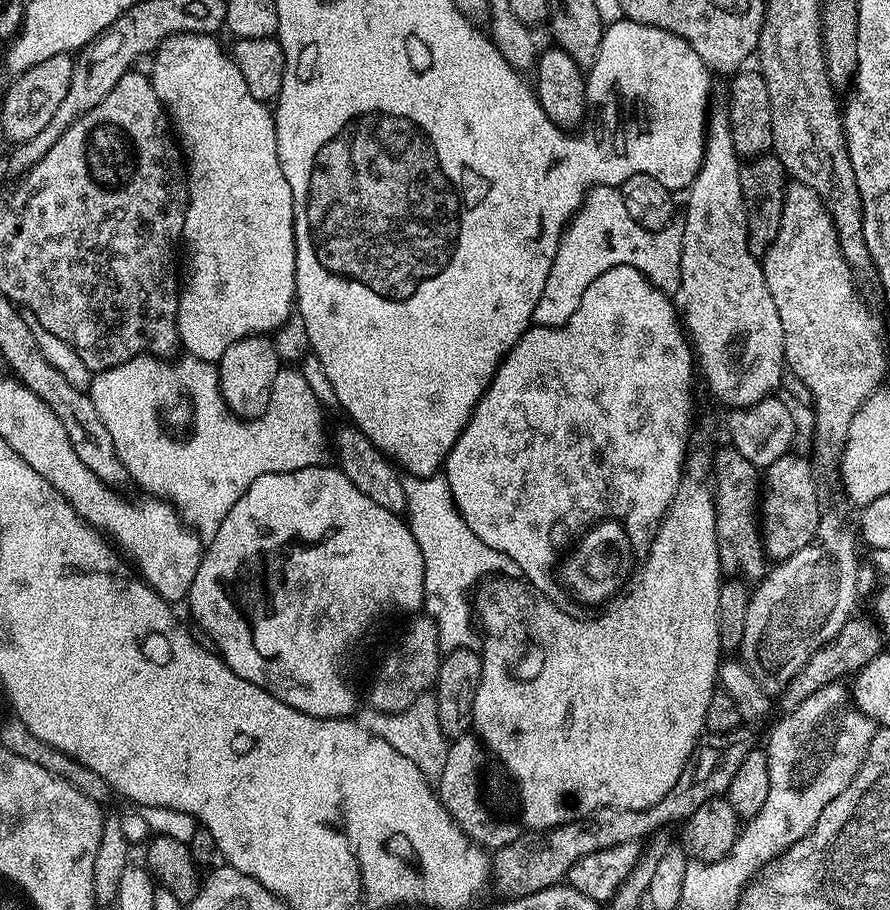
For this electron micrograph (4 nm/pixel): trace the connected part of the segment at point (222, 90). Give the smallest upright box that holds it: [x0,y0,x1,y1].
[150,32,296,362]

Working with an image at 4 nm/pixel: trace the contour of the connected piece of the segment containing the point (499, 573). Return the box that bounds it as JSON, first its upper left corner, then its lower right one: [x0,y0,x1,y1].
[403,475,521,652]

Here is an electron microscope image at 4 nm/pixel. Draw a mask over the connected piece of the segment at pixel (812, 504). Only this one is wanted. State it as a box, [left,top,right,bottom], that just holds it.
[758,451,820,562]

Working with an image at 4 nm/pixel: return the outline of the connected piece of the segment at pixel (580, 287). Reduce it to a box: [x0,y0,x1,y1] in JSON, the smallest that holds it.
[532,184,684,328]

